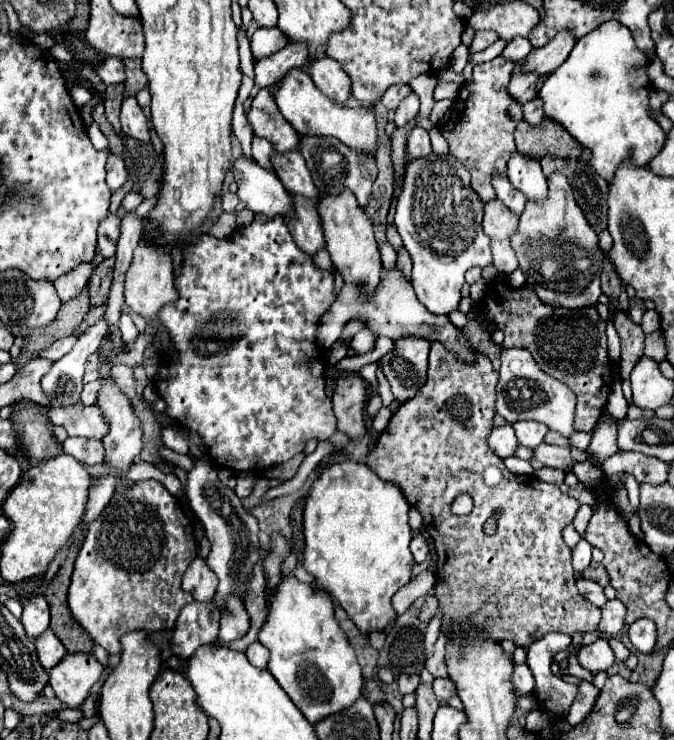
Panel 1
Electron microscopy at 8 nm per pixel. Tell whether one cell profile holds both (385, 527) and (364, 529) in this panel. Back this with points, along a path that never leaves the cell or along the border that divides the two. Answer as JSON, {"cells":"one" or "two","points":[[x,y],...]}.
{"cells":"one","points":[[375,533]]}

